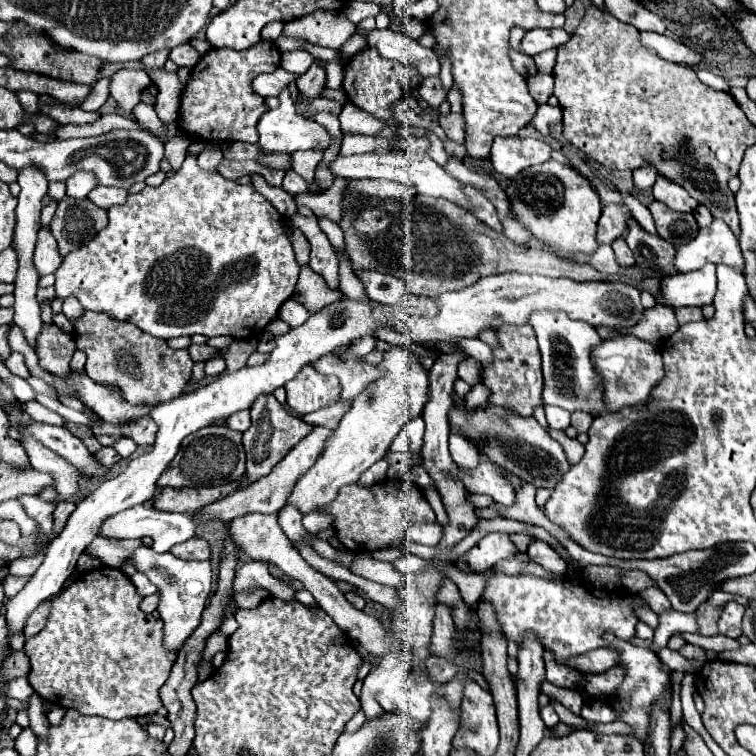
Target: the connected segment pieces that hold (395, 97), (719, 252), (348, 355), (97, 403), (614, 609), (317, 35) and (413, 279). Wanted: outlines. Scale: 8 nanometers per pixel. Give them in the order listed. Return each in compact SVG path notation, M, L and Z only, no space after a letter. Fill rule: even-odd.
M367 47L363 51L359 51L357 55L353 55L347 63L345 63L345 79L343 79L343 91L349 97L349 101L359 107L361 111L371 113L373 117L377 117L379 121L385 121L385 129L381 129L377 133L377 137L383 135L391 135L393 131L401 129L403 125L397 121L397 117L393 115L393 105L397 101L403 99L405 91L409 89L417 89L419 83L423 81L423 77L419 75L419 71L413 65L401 63L401 61L391 61L379 55L379 51L375 47Z
M715 219L709 227L699 229L695 241L687 245L677 245L675 253L677 253L675 257L677 273L697 271L705 263L733 265L733 269L737 269L739 273L743 273L745 269L737 239L721 219Z
M363 337L355 341L347 349L339 349L337 353L325 355L319 361L311 363L323 375L335 375L341 381L341 403L353 403L353 399L369 385L381 377L381 371L373 365L363 363L363 357L375 349L375 337Z
M71 373L69 381L55 377L55 383L57 383L57 391L71 395L75 399L81 399L81 403L85 403L101 419L111 421L111 423L133 421L143 415L149 415L151 411L151 407L145 407L145 405L129 405L127 401L123 401L123 397L113 387L93 383L85 375Z
M491 567L487 573L489 577L485 581L481 601L493 603L503 637L521 645L521 637L525 637L525 633L533 633L541 641L543 649L553 653L557 663L565 663L569 657L605 647L605 633L613 633L623 641L633 639L635 627L639 623L635 603L639 603L641 607L649 607L641 595L595 587L583 577L583 573L575 573L575 577L553 575L551 579L529 573L507 575L503 571L497 571L495 567Z
M317 11L285 23L283 27L283 35L287 37L305 39L331 49L339 49L353 33L355 25L343 15L343 11Z
M355 179L349 183L345 197L343 197L343 219L341 229L345 233L347 243L347 255L351 257L355 275L359 275L363 269L375 269L381 273L389 273L397 279L401 279L409 291L417 295L439 295L445 291L461 291L473 283L477 283L481 277L505 273L505 271L519 271L519 273L537 273L547 277L569 277L573 281L593 281L593 279L621 279L625 283L631 283L623 275L601 275L589 265L577 265L569 263L567 259L561 259L557 255L543 253L541 249L533 247L521 247L509 241L503 233L493 233L489 225L483 221L477 221L469 211L433 197L421 197L417 191L397 183L397 181L377 181L377 179Z

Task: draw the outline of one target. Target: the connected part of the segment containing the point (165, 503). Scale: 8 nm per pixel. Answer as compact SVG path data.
M231 481L229 485L215 485L215 487L201 487L201 489L159 489L153 497L155 509L161 511L175 511L193 515L197 509L203 509L205 505L219 501L221 497L227 497L229 493L237 491L237 481Z

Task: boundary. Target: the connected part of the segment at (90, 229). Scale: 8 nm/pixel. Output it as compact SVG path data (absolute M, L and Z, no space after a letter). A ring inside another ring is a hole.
M63 197L51 221L51 233L59 243L59 253L67 255L89 243L107 225L107 209L97 207L93 201L73 201Z

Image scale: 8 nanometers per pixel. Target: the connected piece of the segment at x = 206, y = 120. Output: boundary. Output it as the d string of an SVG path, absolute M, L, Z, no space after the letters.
M259 41L245 51L211 49L205 53L191 69L193 81L189 81L189 93L181 95L177 125L185 131L183 135L207 143L257 143L257 121L269 107L265 99L251 89L251 81L259 73L273 73L279 67L279 59L281 55L271 41Z

